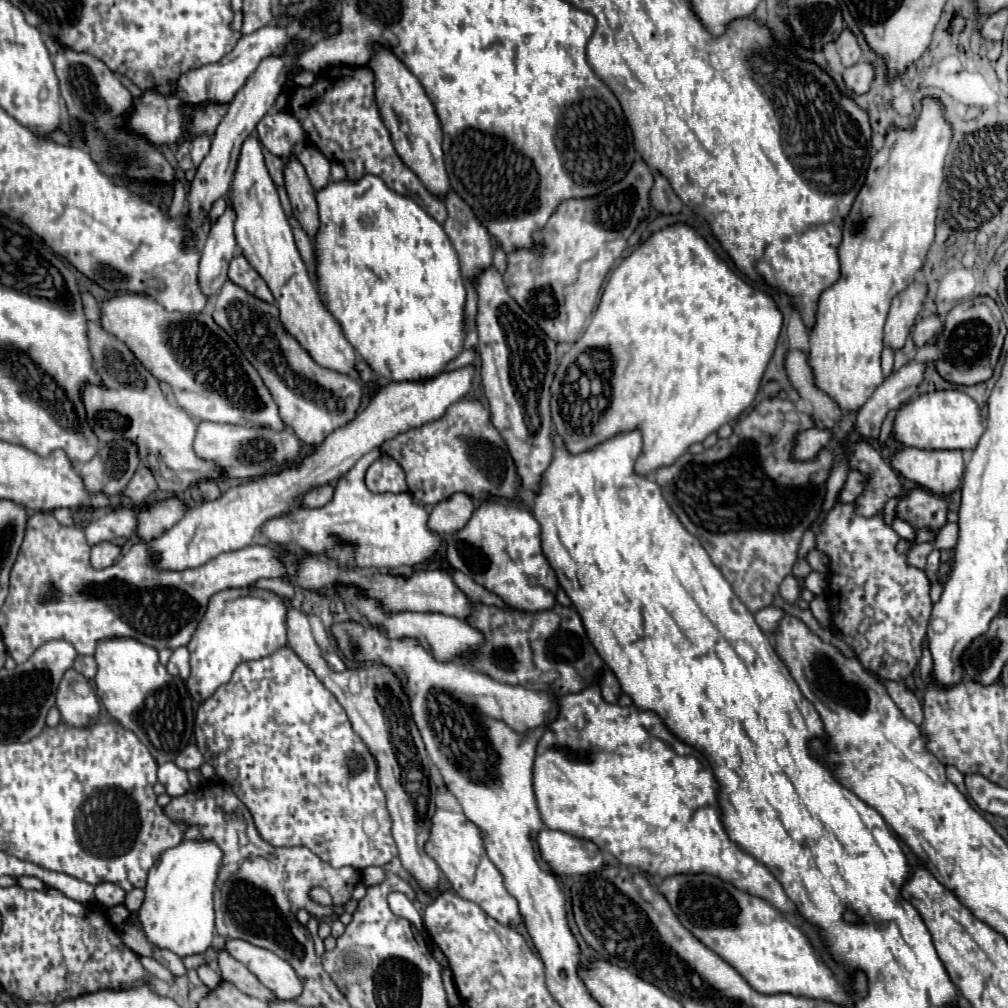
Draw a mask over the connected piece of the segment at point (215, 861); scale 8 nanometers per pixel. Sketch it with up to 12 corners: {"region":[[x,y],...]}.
{"region":[[182,840],[148,872],[144,934],[178,956],[214,936],[222,850]]}

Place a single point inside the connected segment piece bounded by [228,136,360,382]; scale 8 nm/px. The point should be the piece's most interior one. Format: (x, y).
(262, 231)

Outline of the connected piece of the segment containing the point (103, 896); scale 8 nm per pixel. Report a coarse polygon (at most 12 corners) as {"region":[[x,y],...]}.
{"region":[[98,884],[96,900],[106,908],[124,904],[116,884]]}

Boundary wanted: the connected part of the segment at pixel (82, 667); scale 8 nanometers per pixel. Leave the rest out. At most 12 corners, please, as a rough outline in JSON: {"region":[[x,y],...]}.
{"region":[[78,656],[74,670],[84,678],[96,676],[94,656]]}

